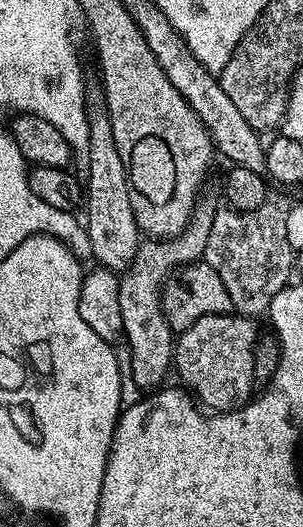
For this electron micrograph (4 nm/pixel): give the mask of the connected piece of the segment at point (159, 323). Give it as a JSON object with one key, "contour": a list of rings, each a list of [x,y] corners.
{"contour":[[[202,197],[181,234],[168,240],[142,241],[137,247],[135,260],[120,275],[119,308],[123,311],[125,329],[123,342],[129,345],[127,370],[138,391],[156,391],[164,383],[161,381],[171,374],[175,362],[175,332],[167,324],[167,316],[161,307],[161,290],[168,278],[182,266],[204,259],[207,236],[211,236],[211,224],[216,215],[212,200]]]}

